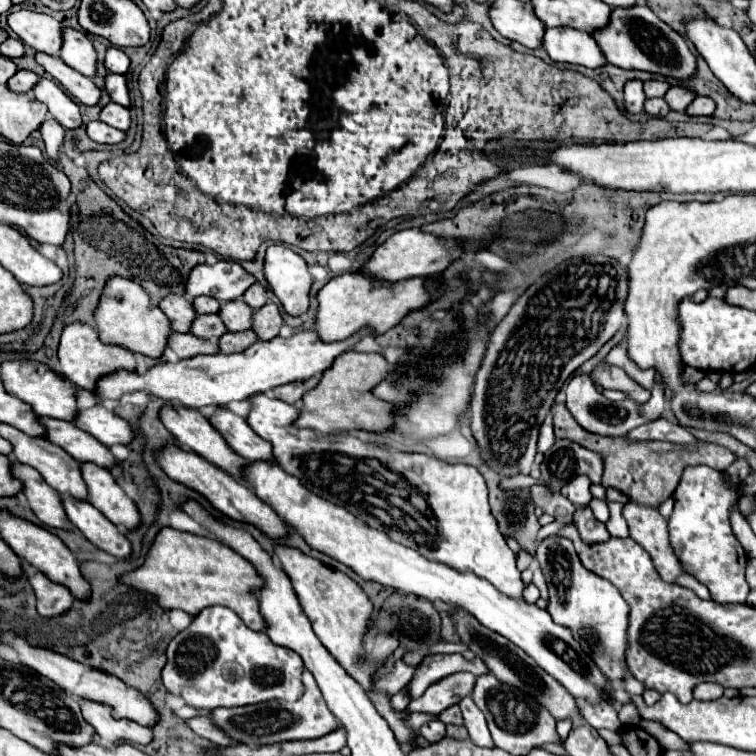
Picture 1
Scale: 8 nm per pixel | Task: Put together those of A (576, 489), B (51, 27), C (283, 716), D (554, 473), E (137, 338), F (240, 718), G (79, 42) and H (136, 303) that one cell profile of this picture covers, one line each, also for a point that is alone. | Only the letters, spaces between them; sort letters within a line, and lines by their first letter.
A
B
C F
D
E H
G

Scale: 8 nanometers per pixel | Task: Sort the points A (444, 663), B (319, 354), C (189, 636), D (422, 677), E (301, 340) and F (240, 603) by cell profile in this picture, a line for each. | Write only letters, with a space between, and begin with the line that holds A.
A D
B E
C
F

